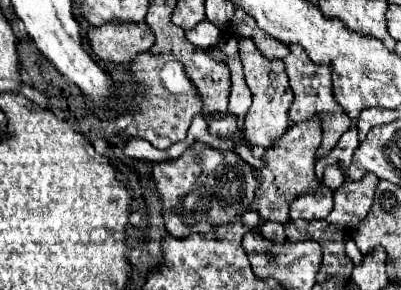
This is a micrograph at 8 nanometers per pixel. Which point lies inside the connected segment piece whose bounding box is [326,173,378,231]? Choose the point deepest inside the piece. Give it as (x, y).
(351, 200)

